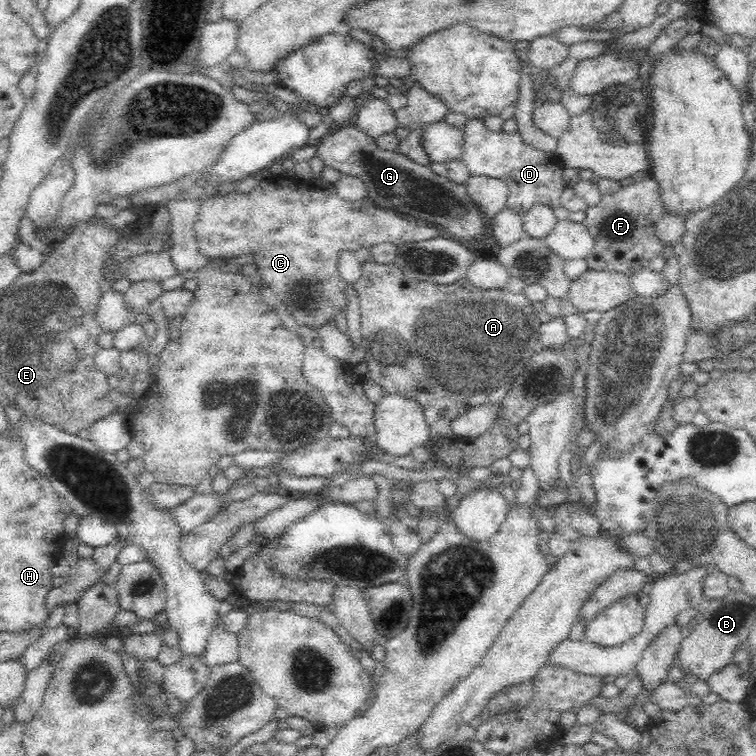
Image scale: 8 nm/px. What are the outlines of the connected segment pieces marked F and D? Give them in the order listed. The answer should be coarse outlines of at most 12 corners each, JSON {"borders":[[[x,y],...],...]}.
{"borders":[[[645,172],[585,208],[590,270],[631,277],[662,254]],[[481,119],[462,130],[469,176],[507,184],[506,209],[553,210],[566,188],[560,166],[517,131]]]}

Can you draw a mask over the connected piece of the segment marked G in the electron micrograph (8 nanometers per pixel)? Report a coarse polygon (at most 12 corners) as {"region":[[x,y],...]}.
{"region":[[357,125],[316,155],[360,178],[376,206],[484,242],[487,219],[456,184]]}

